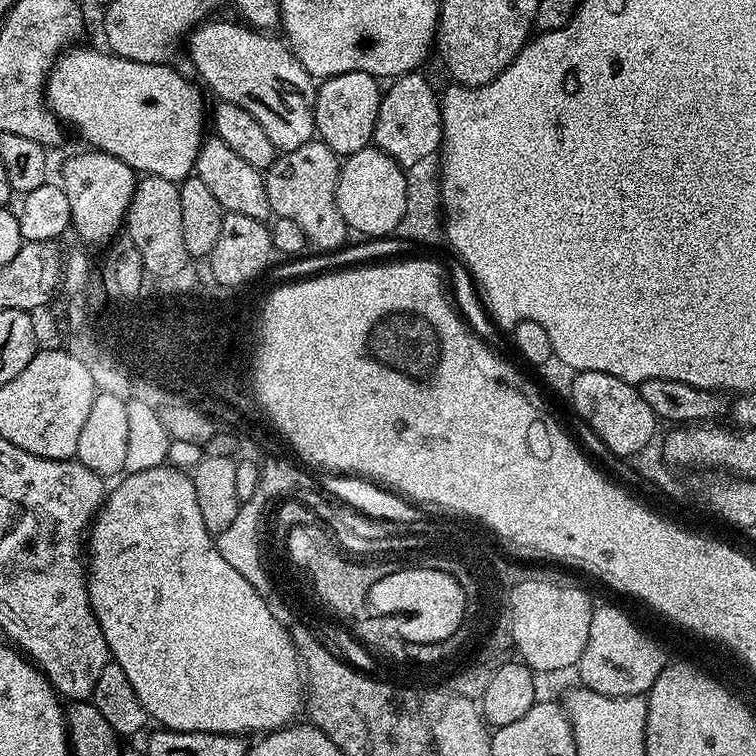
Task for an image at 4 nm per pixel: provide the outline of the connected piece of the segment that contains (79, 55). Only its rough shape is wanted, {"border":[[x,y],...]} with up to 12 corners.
{"border":[[69,47],[46,100],[137,173],[192,176],[205,93],[171,63]]}

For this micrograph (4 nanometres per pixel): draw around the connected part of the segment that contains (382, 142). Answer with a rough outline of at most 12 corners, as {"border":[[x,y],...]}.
{"border":[[423,71],[382,92],[372,139],[401,168],[444,143],[442,100]]}

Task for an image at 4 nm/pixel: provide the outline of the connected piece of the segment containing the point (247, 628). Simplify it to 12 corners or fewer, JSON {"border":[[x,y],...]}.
{"border":[[127,473],[86,536],[111,659],[173,732],[275,732],[292,632],[191,475]]}

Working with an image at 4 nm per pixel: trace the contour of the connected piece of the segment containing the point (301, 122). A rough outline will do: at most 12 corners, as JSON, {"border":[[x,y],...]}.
{"border":[[209,19],[186,40],[217,101],[280,152],[316,136],[317,85],[283,39]]}

